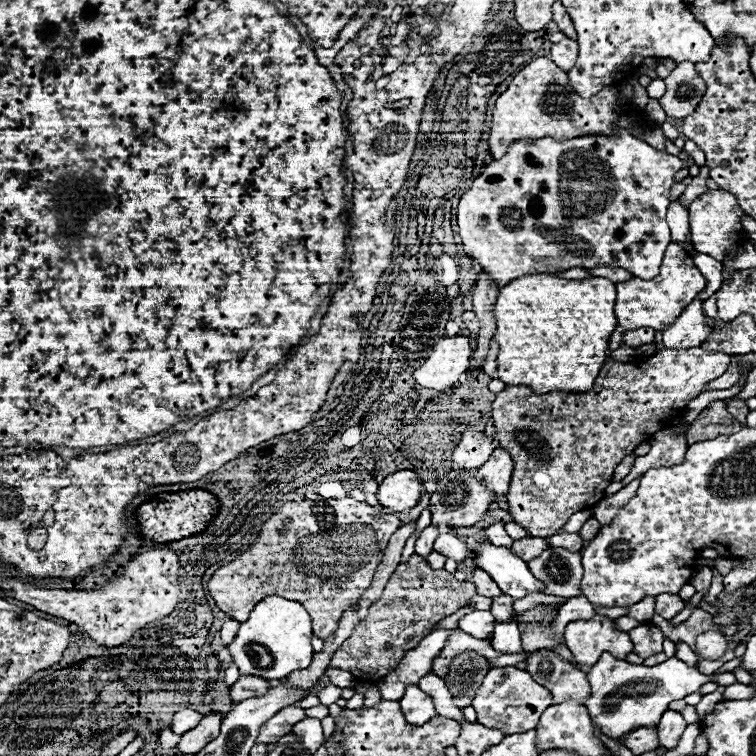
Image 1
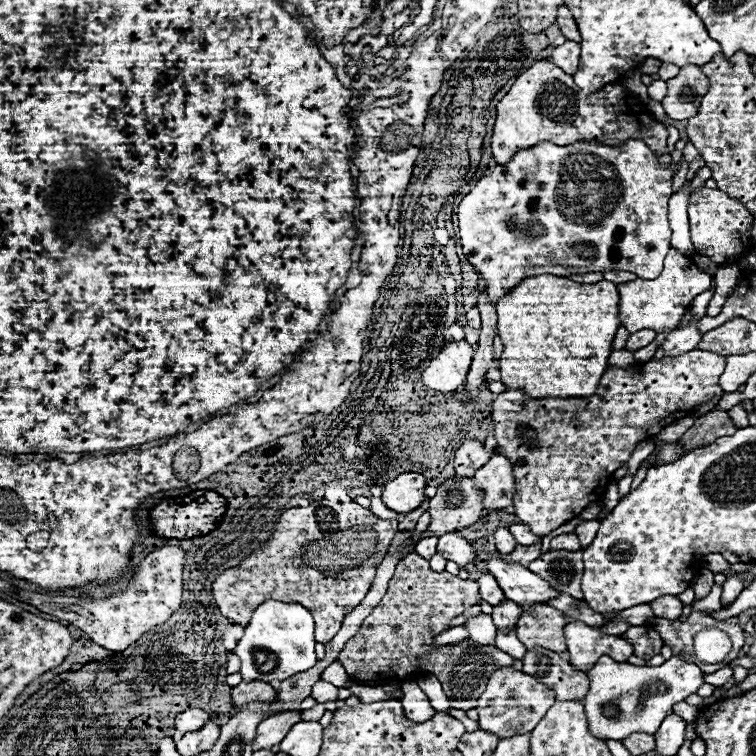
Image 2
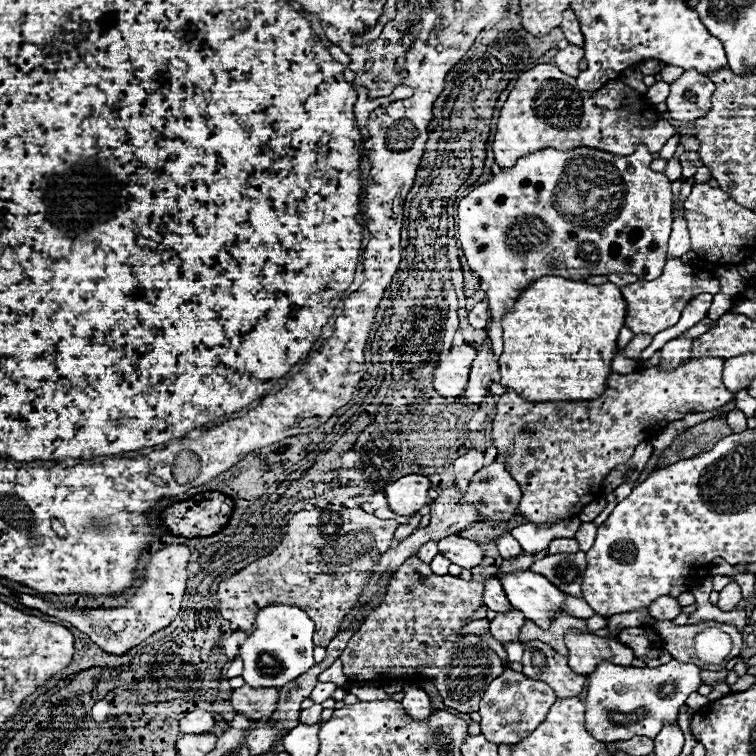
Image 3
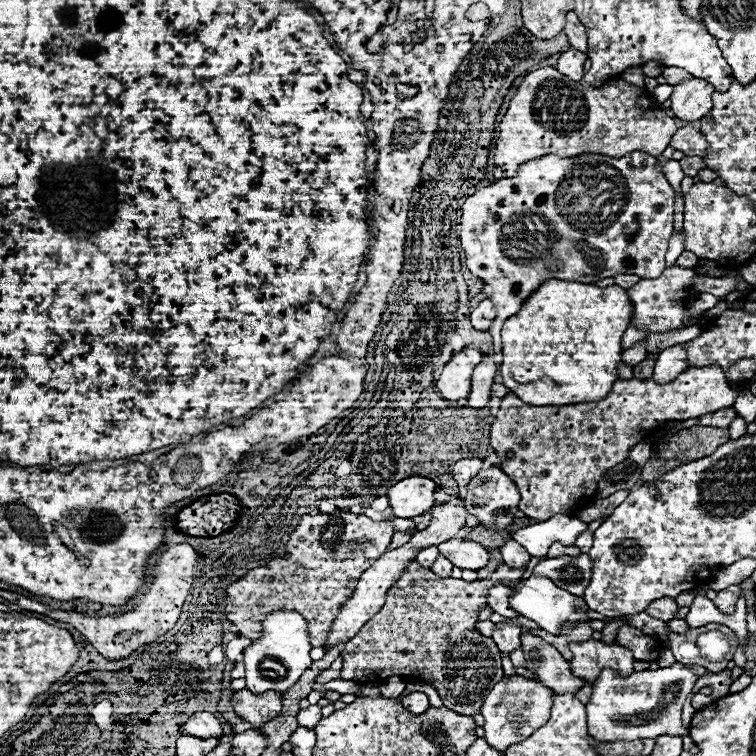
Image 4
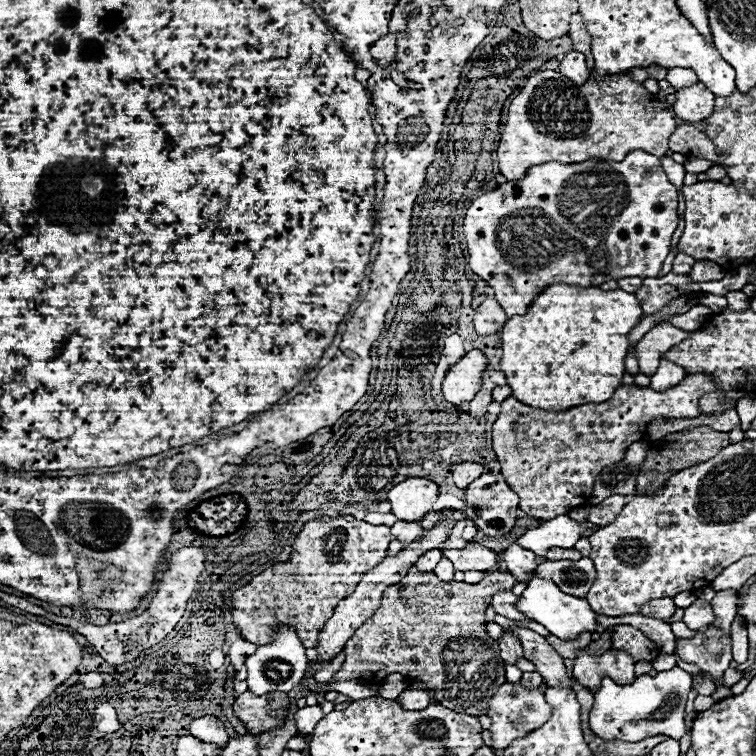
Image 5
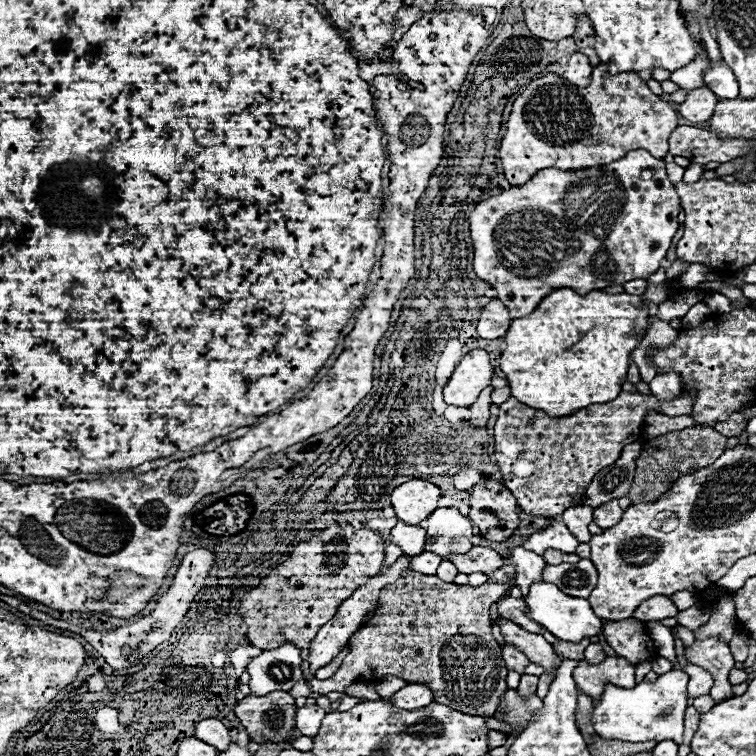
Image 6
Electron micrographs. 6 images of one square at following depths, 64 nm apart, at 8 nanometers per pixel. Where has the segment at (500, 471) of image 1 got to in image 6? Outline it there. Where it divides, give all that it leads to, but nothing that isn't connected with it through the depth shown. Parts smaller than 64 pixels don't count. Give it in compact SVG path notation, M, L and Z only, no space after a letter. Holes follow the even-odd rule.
M484 478L470 490L468 518L480 528L480 534L492 542L506 542L518 528L518 504L512 492L500 482Z

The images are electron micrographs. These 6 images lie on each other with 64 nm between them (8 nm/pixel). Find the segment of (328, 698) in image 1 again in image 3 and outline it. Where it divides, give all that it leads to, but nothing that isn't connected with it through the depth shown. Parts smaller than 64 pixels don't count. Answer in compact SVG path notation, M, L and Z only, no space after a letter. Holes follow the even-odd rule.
M318 682L316 688L314 688L312 694L310 694L310 700L312 700L314 704L322 704L326 698L332 696L334 690L336 690L336 686L334 686L332 682Z

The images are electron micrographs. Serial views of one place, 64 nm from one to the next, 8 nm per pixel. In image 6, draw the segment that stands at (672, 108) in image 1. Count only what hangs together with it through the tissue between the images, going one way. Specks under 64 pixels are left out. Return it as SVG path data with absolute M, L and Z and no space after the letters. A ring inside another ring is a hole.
M698 88L698 90L690 90L690 96L686 98L686 102L678 106L678 112L692 124L700 124L712 118L716 104L718 104L718 96L714 92L710 92L708 88Z

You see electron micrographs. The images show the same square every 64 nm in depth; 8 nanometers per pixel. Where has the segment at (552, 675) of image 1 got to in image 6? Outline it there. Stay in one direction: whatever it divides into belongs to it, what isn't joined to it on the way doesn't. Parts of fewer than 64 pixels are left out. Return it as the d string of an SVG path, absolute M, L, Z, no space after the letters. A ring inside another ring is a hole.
M500 618L494 624L500 626L500 632L502 632L506 644L516 646L520 652L524 652L530 658L530 662L542 664L546 672L554 670L554 666L558 662L556 652L552 648L552 644L548 644L540 634L526 632L524 628L520 628L518 624L514 624L514 622L506 620L506 618Z

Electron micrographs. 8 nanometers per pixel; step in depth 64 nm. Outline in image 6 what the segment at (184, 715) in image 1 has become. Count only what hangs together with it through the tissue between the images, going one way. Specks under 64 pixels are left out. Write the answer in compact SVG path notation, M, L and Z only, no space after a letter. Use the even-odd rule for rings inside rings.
M208 718L208 720L202 720L196 724L196 738L212 744L218 752L224 752L228 748L228 744L232 742L228 732L230 730L220 720L214 720L214 718Z

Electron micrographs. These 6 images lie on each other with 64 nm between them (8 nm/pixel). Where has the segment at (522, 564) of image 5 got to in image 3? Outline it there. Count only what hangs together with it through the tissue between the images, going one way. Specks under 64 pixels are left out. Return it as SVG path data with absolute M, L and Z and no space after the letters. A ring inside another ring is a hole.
M502 534L502 536L498 538L498 550L500 550L500 556L506 558L506 560L522 554L520 544L516 544L516 540L512 540L510 534Z

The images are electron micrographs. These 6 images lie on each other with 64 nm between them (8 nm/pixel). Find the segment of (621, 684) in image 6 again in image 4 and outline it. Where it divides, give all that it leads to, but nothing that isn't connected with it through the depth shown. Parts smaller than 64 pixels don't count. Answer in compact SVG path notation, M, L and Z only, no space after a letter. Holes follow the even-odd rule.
M588 640L582 644L570 644L570 650L574 654L570 660L572 672L588 684L594 684L604 668L614 668L620 676L630 676L634 672L634 656L628 648Z

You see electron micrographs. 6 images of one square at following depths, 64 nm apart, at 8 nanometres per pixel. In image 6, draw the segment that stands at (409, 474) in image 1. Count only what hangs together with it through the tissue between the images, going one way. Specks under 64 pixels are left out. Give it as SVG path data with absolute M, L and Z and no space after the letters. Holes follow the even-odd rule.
M414 478L406 484L400 484L390 494L390 498L392 498L392 506L396 510L398 520L410 526L418 526L438 508L440 488L428 480Z

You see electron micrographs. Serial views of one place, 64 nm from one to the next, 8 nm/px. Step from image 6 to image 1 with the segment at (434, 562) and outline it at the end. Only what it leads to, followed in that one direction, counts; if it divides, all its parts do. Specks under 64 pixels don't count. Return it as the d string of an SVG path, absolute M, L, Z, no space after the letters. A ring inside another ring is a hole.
M434 526L424 528L424 530L420 532L418 540L416 540L416 554L420 554L420 556L426 558L426 556L432 552L432 544L434 544L434 540L436 540L438 534L440 534L440 530L434 528Z

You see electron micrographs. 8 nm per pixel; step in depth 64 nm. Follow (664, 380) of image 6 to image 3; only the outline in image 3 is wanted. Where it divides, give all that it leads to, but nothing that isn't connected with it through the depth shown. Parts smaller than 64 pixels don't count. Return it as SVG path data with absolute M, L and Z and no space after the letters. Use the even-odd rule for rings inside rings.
M684 336L666 342L664 348L660 350L662 352L662 362L658 364L658 368L660 370L674 370L674 368L682 366L684 362L688 362L690 346L692 346L692 340L684 338Z

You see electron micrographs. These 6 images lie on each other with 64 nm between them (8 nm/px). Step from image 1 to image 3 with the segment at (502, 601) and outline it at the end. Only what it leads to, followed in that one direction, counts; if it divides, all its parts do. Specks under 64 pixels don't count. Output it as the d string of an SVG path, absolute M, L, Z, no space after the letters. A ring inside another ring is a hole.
M512 610L508 614L498 614L492 620L490 632L492 632L494 640L498 640L504 646L508 642L518 642L518 634L520 634L522 624L524 624L524 616L516 610Z

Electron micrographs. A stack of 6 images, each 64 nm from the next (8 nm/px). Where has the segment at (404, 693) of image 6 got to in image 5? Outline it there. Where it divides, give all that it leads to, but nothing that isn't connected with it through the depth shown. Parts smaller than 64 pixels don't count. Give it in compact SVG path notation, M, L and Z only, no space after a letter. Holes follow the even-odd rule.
M406 688L404 692L400 692L396 702L406 710L424 710L430 704L430 694L428 694L428 690Z

